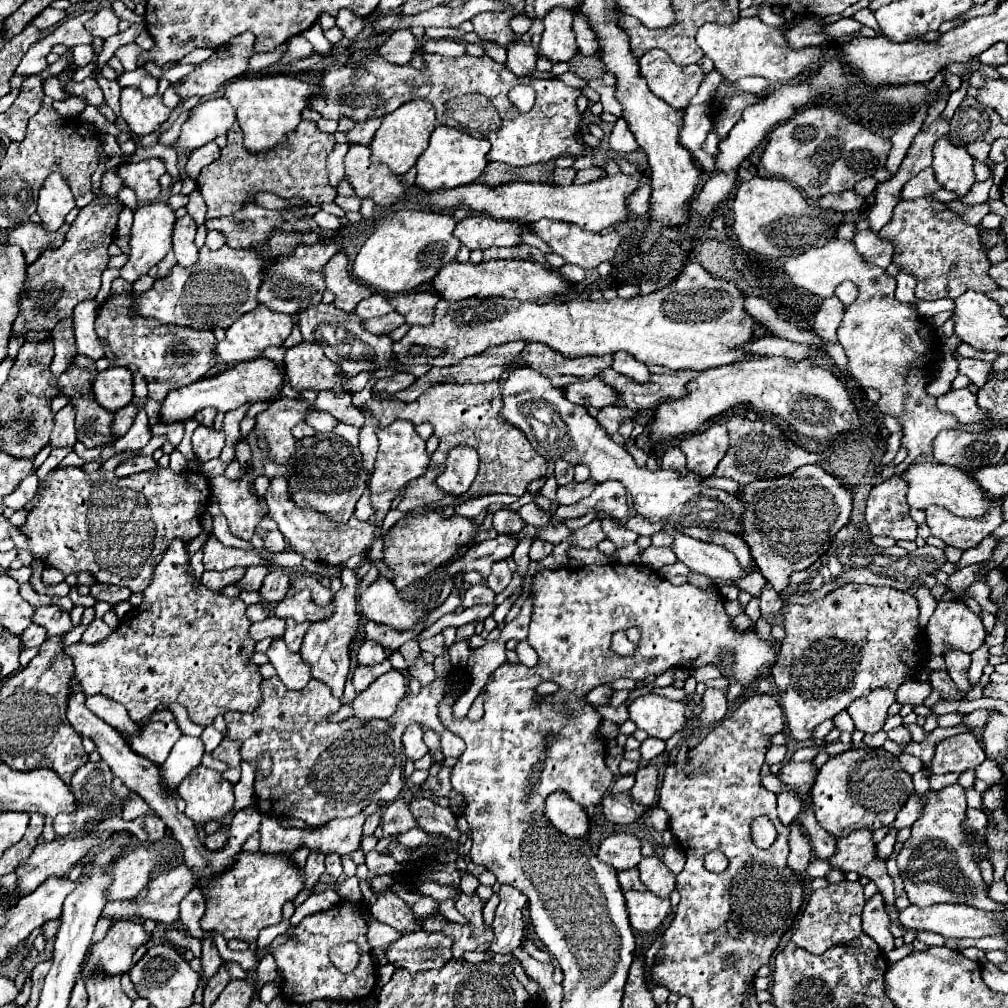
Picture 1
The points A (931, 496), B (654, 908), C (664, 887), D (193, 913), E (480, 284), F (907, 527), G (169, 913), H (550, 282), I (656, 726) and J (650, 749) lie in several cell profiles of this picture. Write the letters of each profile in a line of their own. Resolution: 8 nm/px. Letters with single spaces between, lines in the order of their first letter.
A
B
C
D
E H
F
G
I
J

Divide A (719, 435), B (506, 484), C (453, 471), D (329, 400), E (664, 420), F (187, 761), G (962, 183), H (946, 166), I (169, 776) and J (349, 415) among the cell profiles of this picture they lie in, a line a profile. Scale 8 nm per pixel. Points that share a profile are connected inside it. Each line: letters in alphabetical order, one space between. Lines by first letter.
A
B
C
D J
E
F I
G H

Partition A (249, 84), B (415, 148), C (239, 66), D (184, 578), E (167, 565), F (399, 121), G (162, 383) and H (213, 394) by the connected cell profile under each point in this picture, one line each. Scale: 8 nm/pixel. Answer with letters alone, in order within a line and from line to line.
A
B F
C
D E
G
H

